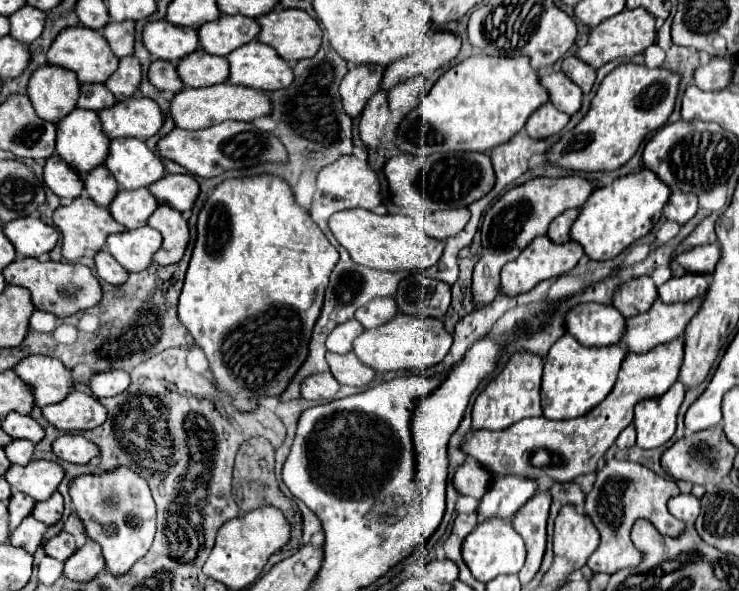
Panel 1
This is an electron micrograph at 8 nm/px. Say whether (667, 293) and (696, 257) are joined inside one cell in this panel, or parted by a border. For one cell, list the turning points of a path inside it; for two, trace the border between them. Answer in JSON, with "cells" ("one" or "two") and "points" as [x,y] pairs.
{"cells":"two","points":[[673,276],[679,277],[693,273],[704,274],[710,277]]}

